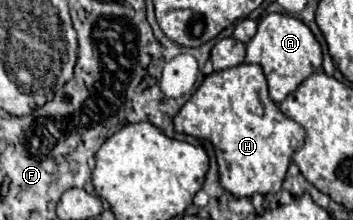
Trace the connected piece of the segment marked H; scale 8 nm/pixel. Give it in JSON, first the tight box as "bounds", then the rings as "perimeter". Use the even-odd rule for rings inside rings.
{"bounds":[174,63,304,197],"perimeter":[[[240,63],[236,67],[214,71],[212,75],[208,75],[174,117],[174,129],[202,141],[210,141],[214,145],[220,169],[220,185],[234,197],[252,197],[254,193],[278,193],[282,189],[282,181],[286,177],[294,151],[304,145],[304,129],[278,109],[278,105],[268,95],[262,67],[250,63]]]}

